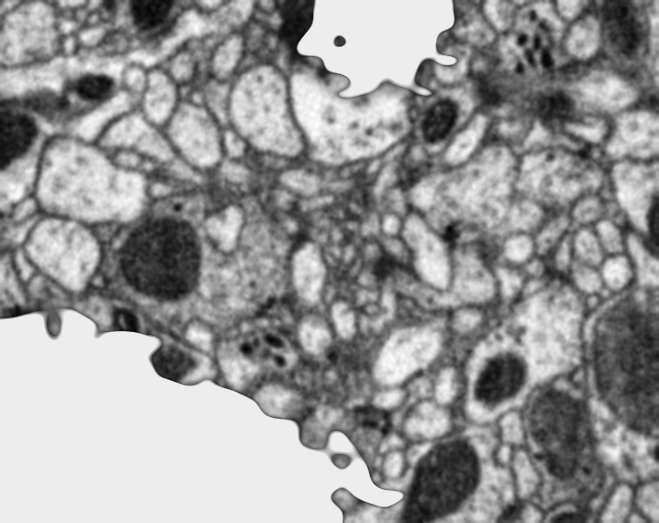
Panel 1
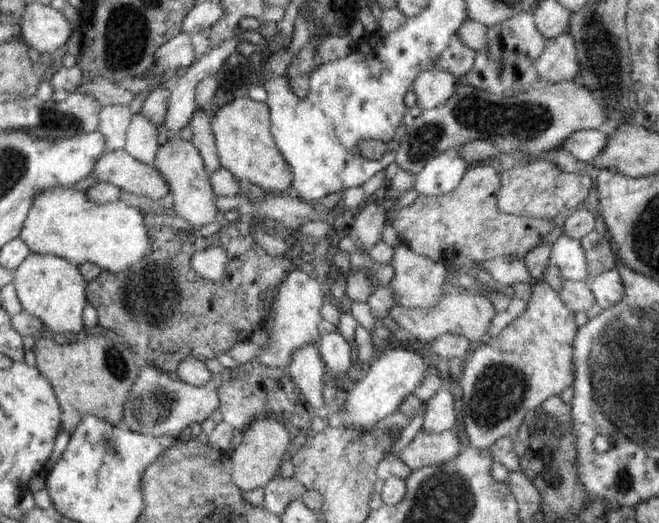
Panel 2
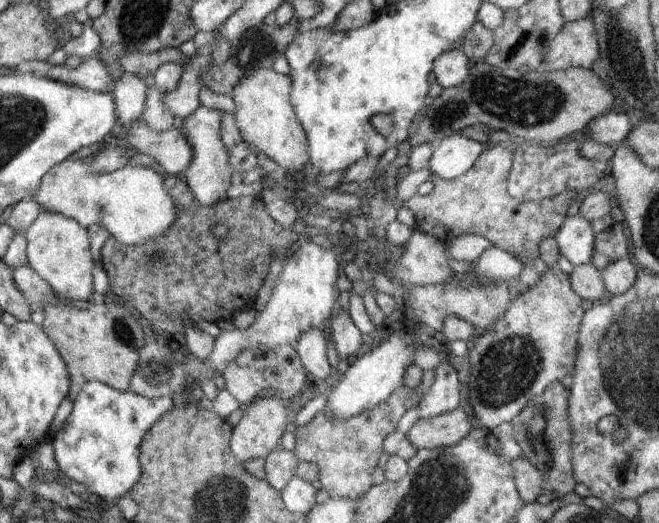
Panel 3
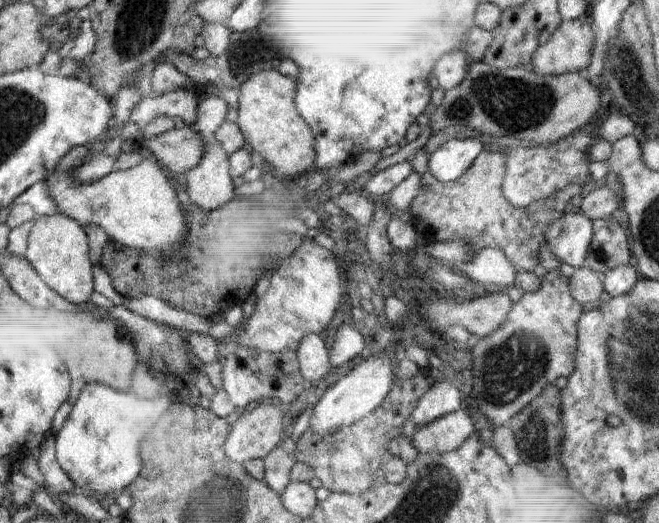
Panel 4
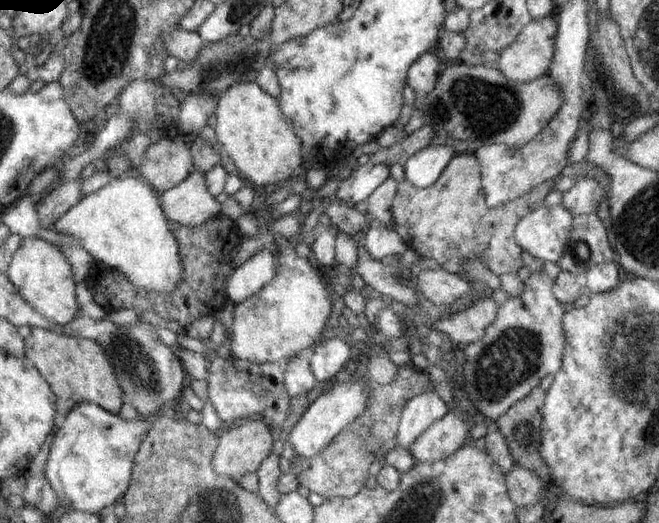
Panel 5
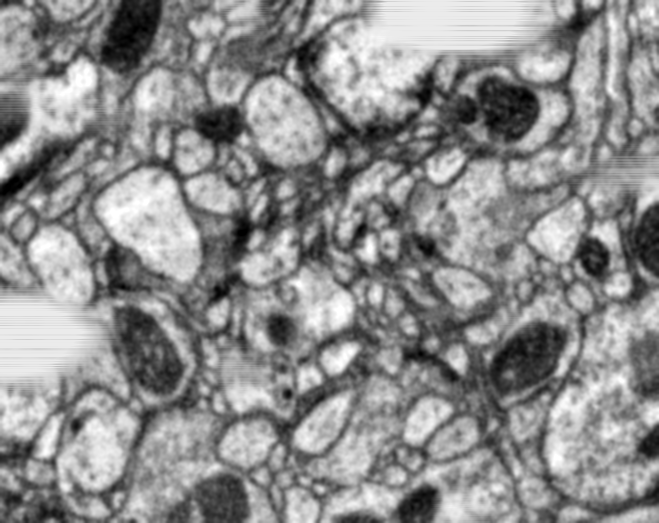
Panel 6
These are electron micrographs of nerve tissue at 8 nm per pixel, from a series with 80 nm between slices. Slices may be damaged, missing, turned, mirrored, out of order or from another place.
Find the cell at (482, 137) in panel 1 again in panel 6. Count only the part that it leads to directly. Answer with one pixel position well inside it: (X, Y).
(441, 168)

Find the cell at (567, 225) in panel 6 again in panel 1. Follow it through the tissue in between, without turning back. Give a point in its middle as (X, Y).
(586, 246)

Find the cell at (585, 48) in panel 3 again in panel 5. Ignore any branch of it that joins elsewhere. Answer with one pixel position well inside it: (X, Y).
(531, 56)

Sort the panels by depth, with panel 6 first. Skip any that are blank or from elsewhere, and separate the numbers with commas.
6, 5, 4, 3, 2, 1

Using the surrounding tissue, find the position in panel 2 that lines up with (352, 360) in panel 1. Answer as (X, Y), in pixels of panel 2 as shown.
(346, 386)

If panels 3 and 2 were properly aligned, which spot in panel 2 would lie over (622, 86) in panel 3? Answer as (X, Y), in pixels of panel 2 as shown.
(603, 101)

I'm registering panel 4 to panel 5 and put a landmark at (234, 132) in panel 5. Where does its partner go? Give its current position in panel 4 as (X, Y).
(257, 120)

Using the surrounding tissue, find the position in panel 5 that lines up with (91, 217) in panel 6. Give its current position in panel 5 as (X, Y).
(72, 236)

